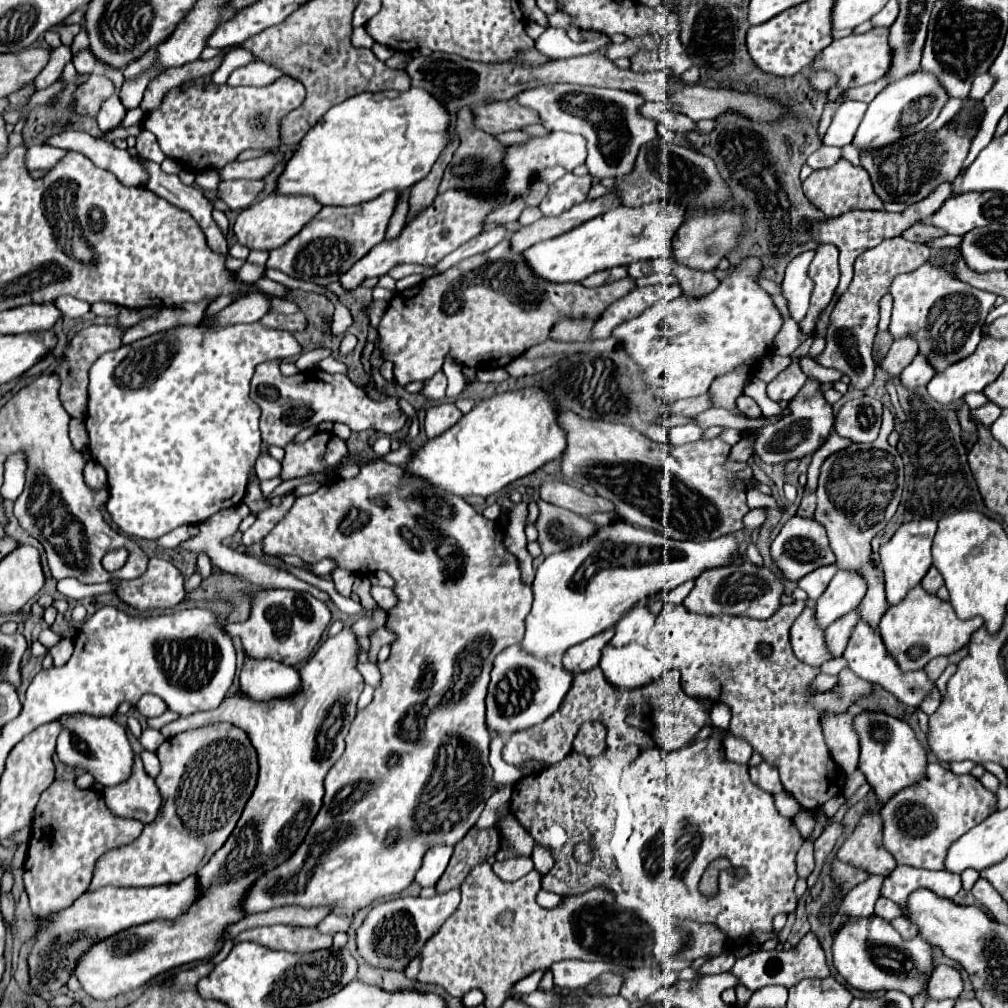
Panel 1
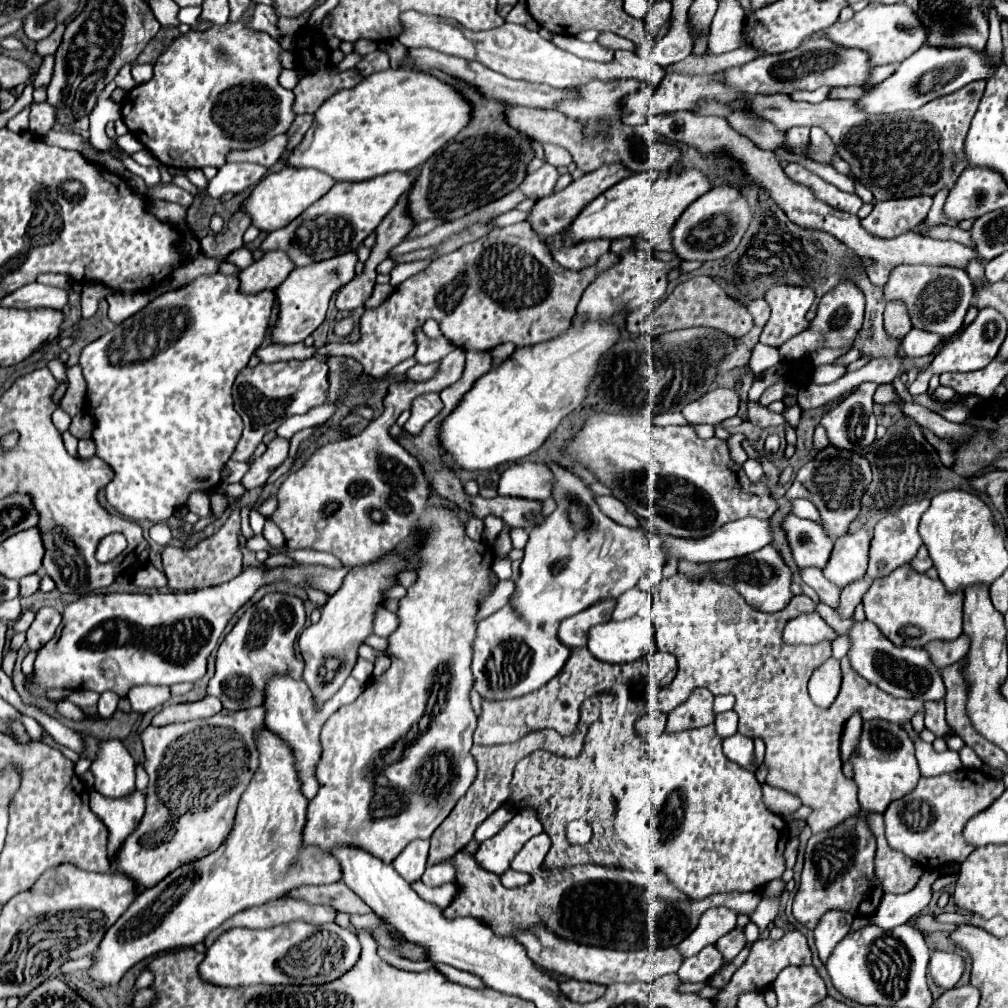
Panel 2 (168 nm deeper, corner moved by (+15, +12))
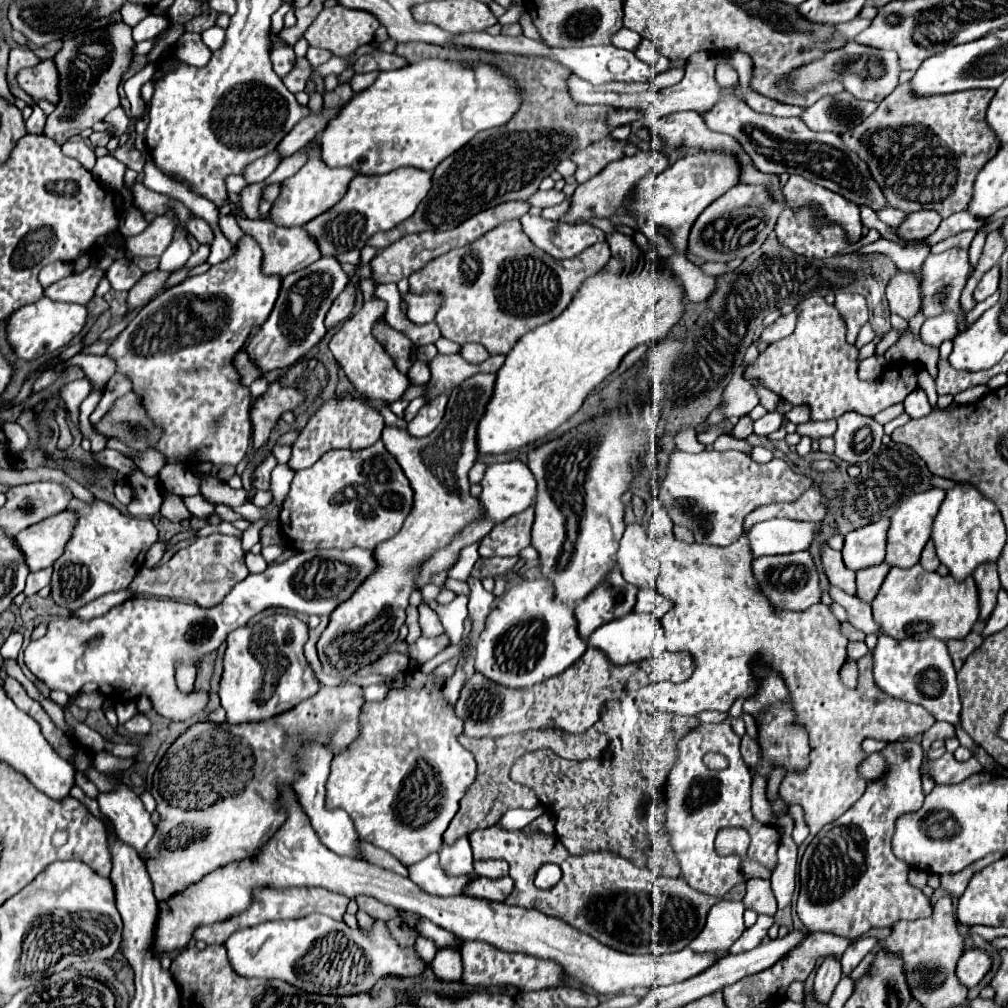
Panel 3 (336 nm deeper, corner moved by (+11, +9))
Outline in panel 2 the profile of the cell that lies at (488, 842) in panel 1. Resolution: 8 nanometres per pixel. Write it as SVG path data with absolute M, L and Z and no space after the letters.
M588 698L584 700L582 708L580 708L580 726L574 730L572 736L562 736L558 734L556 730L548 728L548 730L538 730L538 732L530 732L526 734L524 738L520 738L518 742L514 744L502 744L502 746L474 746L472 748L472 756L478 764L478 774L472 782L472 786L468 788L468 792L458 800L456 808L450 812L450 816L444 820L444 824L440 824L440 828L432 834L430 838L430 856L428 856L428 864L438 864L438 862L444 862L448 860L450 856L454 856L456 852L460 852L472 838L474 838L474 832L476 828L494 812L498 810L510 796L510 780L512 780L512 772L514 772L514 766L524 758L528 756L530 752L538 750L538 748L544 748L544 750L550 750L550 752L558 752L560 756L578 756L582 746L584 746L584 736L588 732L588 726L592 722L596 722L600 718L600 712L598 712L598 704L594 704L596 698Z

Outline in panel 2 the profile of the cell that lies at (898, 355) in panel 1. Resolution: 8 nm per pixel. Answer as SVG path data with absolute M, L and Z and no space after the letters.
M888 304L884 310L884 330L888 336L902 340L910 328L912 324L908 320L908 312L904 312L904 304Z

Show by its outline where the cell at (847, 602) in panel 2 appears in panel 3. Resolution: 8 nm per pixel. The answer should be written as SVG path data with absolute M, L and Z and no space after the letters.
M886 561L878 563L876 567L860 569L860 571L856 573L858 599L864 599L866 603L870 603L870 601L876 597L876 593L878 593L878 589L880 589L884 577L888 575L888 571L890 571L890 565L888 565Z

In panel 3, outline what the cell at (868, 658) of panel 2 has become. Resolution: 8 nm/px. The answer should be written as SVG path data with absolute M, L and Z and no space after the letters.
M888 635L878 637L878 645L872 651L874 655L874 679L882 691L886 691L890 697L906 699L910 703L922 705L926 711L930 711L938 721L948 721L956 729L956 737L962 747L966 747L972 755L976 753L976 743L972 743L970 735L964 733L960 725L960 695L956 687L956 671L952 665L952 659L948 657L946 643L940 639L892 639Z

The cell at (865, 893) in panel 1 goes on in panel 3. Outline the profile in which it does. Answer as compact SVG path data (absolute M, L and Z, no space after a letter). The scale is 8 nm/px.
M824 959L824 963L820 965L814 977L814 993L812 993L814 999L822 1005L828 1005L840 977L842 977L840 963L836 959Z

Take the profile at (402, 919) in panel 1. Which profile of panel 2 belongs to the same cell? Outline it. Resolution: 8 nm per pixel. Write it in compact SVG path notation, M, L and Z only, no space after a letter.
M444 860L444 862L440 862L440 864L428 866L426 872L424 872L424 876L422 876L422 882L424 882L426 886L434 888L434 886L442 886L442 884L446 884L446 882L452 882L452 880L454 880L454 874L456 874L456 872L454 872L450 860Z

